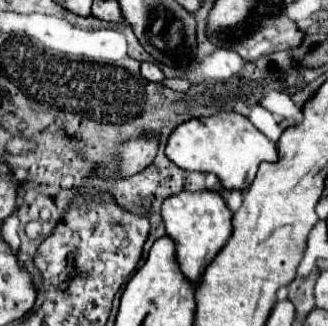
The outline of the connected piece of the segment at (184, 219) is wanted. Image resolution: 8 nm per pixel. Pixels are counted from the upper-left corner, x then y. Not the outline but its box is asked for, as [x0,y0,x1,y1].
[163,189,233,281]

